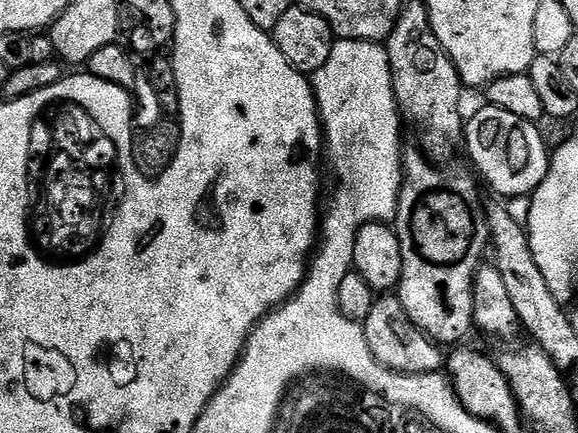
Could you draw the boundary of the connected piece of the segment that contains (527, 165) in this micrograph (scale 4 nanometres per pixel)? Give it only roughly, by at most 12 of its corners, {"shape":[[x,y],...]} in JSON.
{"shape":[[486,104],[463,129],[472,168],[502,198],[543,183],[538,126]]}

